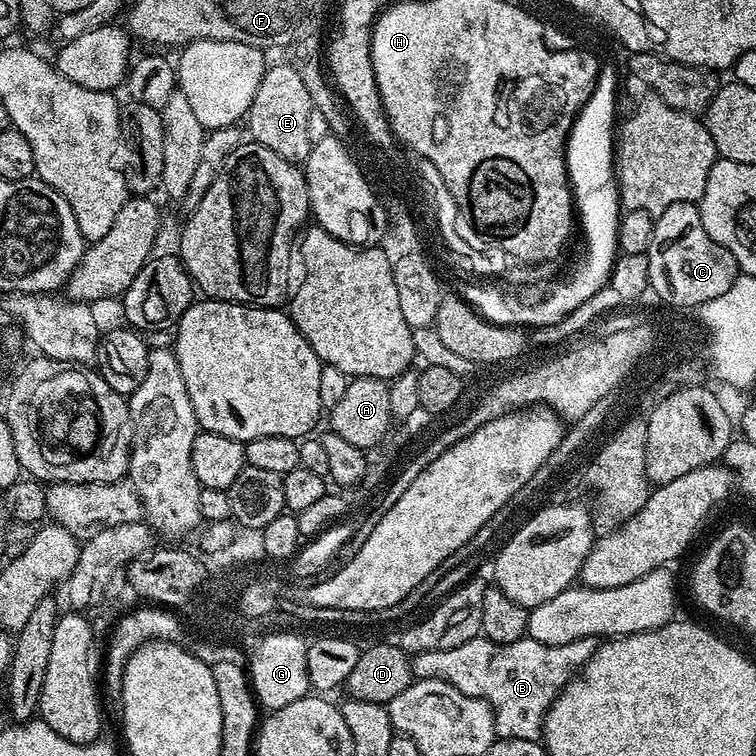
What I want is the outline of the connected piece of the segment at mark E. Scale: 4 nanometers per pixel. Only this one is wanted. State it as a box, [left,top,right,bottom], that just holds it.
[246,62,312,165]

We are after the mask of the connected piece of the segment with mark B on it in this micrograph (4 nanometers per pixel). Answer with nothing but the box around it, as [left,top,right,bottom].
[411,636,597,740]

